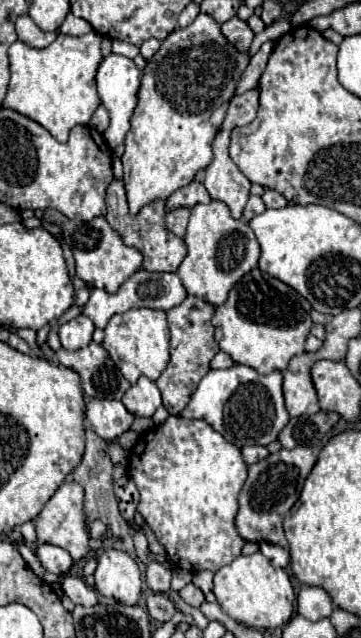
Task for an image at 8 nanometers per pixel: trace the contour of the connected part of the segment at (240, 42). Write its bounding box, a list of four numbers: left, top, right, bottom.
[221,17,253,51]

